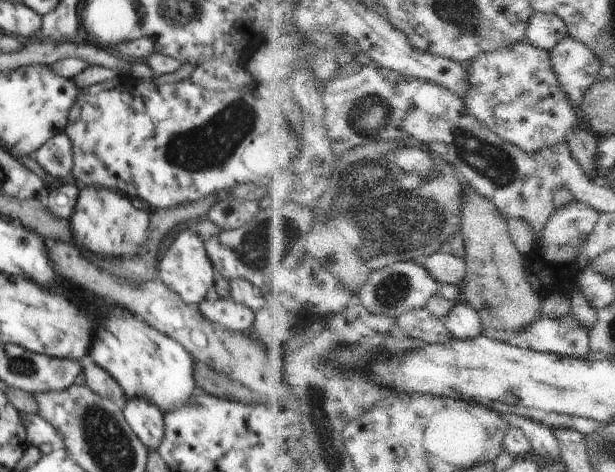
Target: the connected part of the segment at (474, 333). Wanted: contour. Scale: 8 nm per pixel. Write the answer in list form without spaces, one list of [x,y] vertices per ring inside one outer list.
[[[458,304],[444,323],[453,338],[462,341],[476,339],[484,334],[481,313],[473,305]]]

